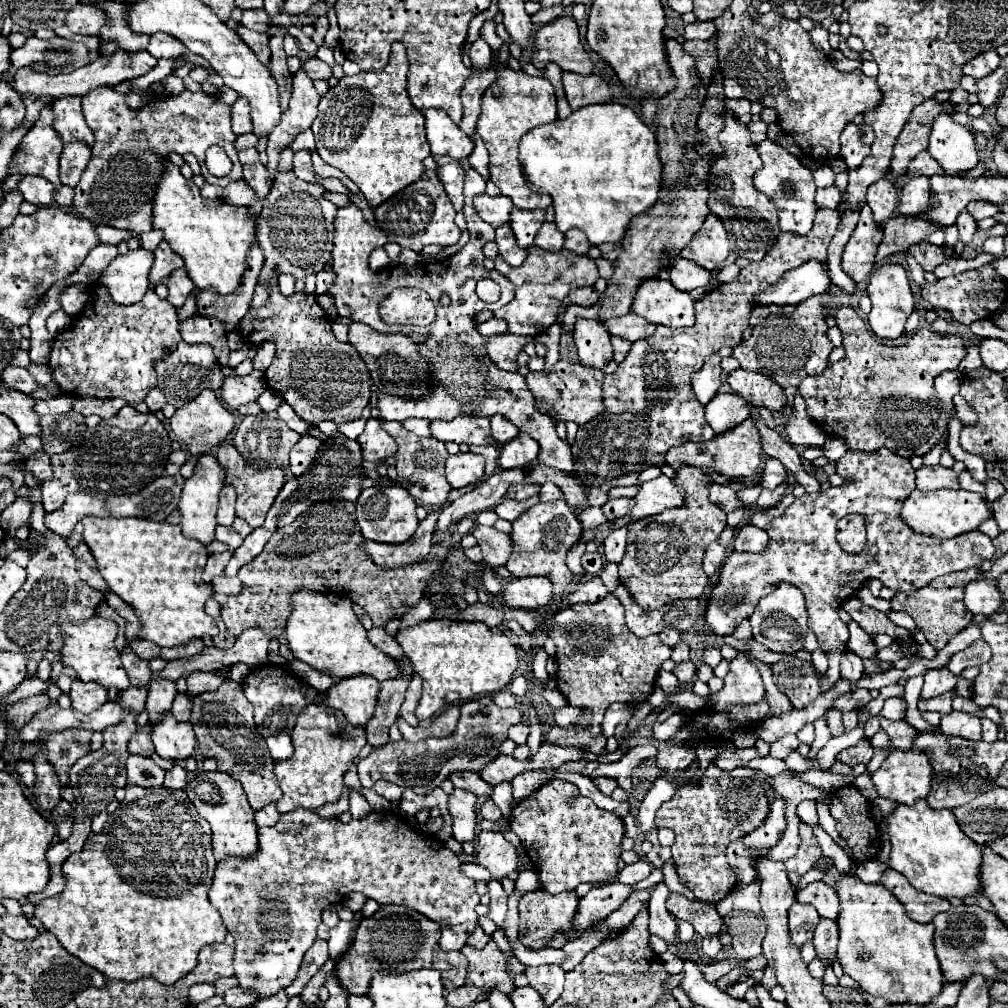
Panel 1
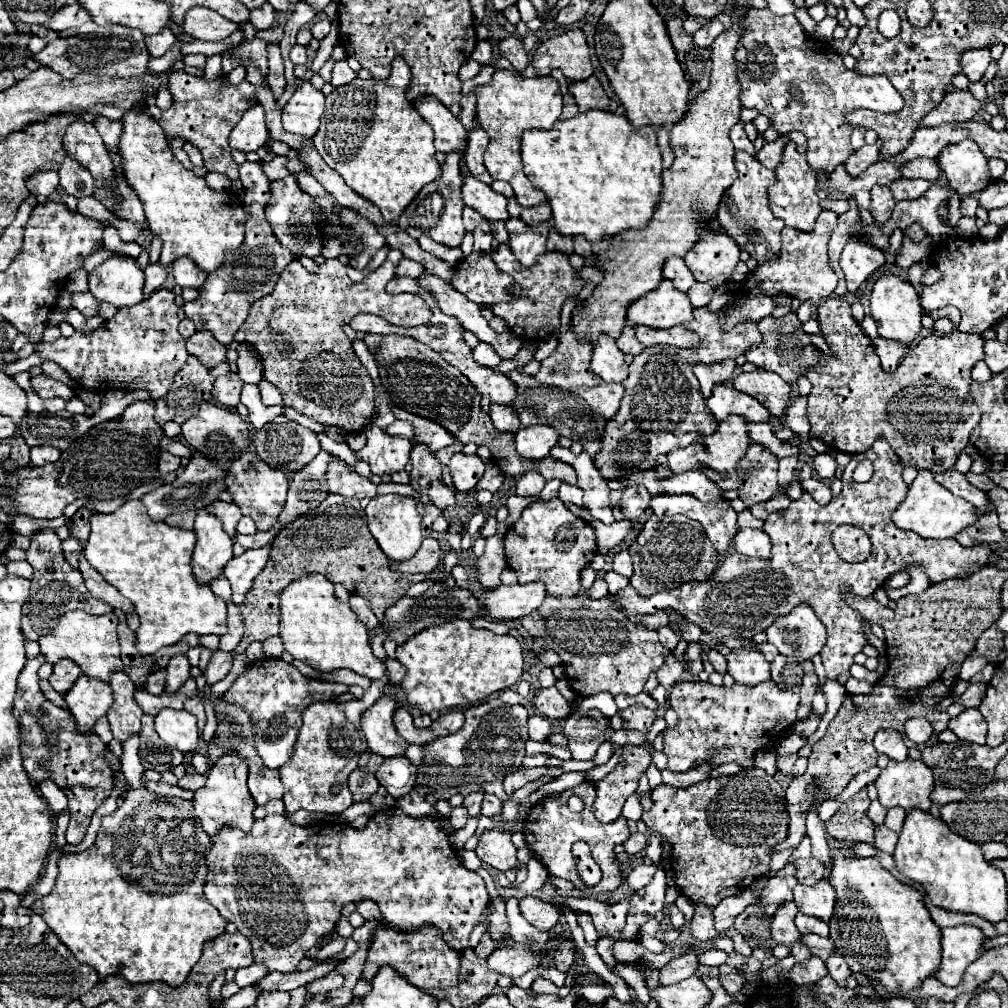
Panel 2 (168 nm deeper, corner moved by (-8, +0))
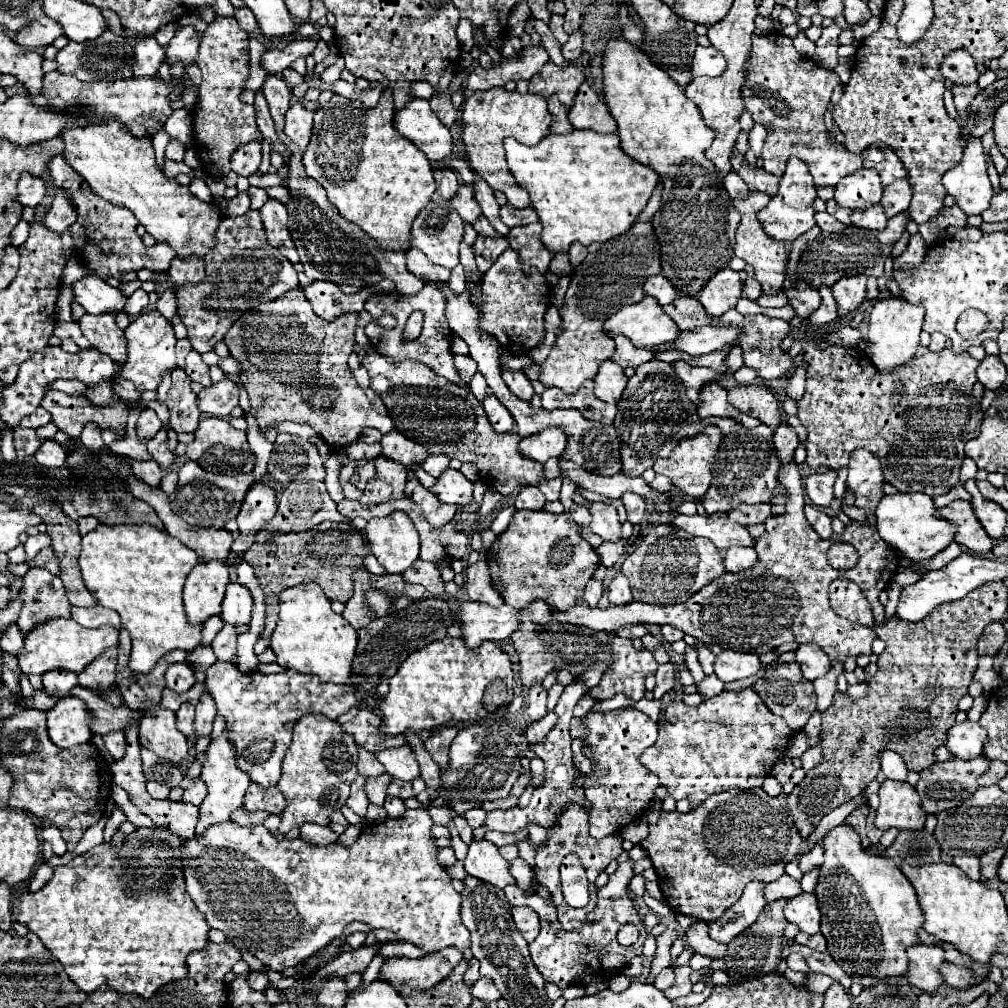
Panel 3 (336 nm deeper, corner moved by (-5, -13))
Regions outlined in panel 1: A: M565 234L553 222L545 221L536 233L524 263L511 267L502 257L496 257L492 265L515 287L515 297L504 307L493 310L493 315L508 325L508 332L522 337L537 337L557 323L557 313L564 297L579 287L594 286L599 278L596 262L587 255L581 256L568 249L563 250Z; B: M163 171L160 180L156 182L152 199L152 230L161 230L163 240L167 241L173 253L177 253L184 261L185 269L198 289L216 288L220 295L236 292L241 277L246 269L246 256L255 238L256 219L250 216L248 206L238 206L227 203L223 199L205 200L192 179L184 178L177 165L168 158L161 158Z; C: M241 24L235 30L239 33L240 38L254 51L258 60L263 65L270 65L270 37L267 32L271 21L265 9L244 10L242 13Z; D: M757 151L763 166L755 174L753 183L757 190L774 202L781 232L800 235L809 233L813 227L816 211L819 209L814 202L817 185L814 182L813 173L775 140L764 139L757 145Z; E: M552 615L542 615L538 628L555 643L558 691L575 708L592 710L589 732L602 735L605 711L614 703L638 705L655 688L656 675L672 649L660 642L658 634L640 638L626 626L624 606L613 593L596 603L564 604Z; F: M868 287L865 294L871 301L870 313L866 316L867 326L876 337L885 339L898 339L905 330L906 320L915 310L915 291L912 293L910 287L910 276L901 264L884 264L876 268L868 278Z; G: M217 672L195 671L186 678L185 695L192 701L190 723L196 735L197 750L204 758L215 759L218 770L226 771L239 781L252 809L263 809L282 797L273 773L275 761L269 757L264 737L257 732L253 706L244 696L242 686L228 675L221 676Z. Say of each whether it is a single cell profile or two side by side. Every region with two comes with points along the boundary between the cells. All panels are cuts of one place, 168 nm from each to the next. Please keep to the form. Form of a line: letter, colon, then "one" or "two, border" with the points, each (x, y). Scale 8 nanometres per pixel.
A: two, border (532, 244), (549, 251), (562, 250)
B: one
C: two, border (241, 23), (252, 30), (266, 32)
D: one
E: one
F: one
G: two, border (228, 679), (225, 679), (215, 689), (204, 691), (191, 698)

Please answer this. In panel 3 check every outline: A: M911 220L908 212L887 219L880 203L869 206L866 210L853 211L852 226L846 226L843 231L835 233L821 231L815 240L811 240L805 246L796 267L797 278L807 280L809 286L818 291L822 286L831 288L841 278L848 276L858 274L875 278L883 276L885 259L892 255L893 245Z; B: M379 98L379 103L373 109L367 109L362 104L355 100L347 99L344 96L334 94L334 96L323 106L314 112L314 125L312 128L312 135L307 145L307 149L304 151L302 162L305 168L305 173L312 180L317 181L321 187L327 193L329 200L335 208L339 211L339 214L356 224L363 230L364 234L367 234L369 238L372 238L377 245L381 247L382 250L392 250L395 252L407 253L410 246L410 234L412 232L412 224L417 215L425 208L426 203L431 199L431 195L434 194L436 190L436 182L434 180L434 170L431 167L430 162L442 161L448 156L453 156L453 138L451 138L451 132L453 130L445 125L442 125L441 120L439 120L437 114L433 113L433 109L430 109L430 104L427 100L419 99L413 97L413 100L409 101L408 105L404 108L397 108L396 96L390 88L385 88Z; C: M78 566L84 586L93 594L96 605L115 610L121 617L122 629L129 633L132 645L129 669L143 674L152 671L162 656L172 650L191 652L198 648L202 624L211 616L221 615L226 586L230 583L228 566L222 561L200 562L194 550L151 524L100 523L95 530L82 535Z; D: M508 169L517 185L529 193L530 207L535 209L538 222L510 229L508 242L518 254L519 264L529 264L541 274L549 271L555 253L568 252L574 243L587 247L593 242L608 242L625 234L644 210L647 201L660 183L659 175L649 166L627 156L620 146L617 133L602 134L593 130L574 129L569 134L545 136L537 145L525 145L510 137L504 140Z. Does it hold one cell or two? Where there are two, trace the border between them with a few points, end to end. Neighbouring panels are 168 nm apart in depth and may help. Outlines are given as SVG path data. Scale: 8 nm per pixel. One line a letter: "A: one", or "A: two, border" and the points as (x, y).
A: two, border (888, 219), (886, 226), (879, 230), (852, 226)
B: two, border (397, 108), (392, 118), (394, 128), (410, 140), (430, 161)
C: two, border (199, 560), (186, 575), (182, 587), (182, 599), (187, 622), (189, 624), (201, 625)
D: two, border (537, 222), (541, 224), (540, 241), (554, 253)

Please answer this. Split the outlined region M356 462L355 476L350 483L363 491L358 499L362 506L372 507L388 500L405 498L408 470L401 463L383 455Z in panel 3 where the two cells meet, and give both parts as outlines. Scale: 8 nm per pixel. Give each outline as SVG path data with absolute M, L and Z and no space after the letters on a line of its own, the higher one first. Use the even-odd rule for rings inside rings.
M383 455L374 458L376 466L376 478L366 485L363 495L358 499L362 506L372 507L383 504L388 500L405 498L405 483L407 472L401 463L389 460Z
M374 458L357 460L355 464L355 476L350 481L359 490L365 490L369 481L376 478L376 466Z

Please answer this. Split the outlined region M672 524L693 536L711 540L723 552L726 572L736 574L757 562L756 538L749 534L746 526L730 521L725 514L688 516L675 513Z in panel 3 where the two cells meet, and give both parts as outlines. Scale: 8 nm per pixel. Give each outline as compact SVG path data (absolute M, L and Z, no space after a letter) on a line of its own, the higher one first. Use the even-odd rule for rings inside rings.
M675 513L672 524L690 532L693 536L711 540L720 552L731 546L755 547L756 538L751 536L746 526L729 520L725 514L688 516Z
M731 546L723 552L725 571L736 574L747 570L757 562L755 547Z

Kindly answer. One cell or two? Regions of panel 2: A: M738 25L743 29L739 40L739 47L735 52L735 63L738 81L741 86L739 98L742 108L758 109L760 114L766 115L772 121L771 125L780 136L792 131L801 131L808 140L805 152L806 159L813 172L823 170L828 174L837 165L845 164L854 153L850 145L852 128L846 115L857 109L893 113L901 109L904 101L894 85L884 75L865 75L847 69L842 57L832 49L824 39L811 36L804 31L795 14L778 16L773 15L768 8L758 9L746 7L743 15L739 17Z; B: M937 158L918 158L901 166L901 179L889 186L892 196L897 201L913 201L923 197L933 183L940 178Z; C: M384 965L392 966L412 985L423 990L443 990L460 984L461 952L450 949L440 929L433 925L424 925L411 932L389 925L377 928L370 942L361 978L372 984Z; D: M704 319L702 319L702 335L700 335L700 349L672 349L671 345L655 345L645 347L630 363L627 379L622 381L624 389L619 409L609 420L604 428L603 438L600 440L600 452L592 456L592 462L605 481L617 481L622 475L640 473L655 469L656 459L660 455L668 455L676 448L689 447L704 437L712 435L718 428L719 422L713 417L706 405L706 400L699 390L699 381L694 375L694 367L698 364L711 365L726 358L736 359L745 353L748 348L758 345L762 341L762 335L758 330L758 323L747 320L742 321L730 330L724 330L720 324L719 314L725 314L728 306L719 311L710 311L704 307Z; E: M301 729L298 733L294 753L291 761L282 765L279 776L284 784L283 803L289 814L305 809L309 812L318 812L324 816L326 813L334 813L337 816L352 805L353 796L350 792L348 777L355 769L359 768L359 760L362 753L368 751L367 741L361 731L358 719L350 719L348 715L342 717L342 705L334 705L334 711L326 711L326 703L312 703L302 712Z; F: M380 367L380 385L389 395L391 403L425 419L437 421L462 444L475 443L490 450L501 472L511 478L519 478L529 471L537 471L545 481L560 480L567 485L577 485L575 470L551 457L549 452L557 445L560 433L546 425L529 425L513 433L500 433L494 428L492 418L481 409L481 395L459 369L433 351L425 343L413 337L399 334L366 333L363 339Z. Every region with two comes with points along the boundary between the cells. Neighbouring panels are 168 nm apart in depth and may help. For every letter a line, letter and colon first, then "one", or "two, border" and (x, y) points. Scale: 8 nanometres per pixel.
A: one
B: two, border (901, 177), (923, 178), (932, 183)
C: one
D: one
E: one
F: two, border (515, 434), (514, 446), (525, 458), (538, 460), (548, 454)

